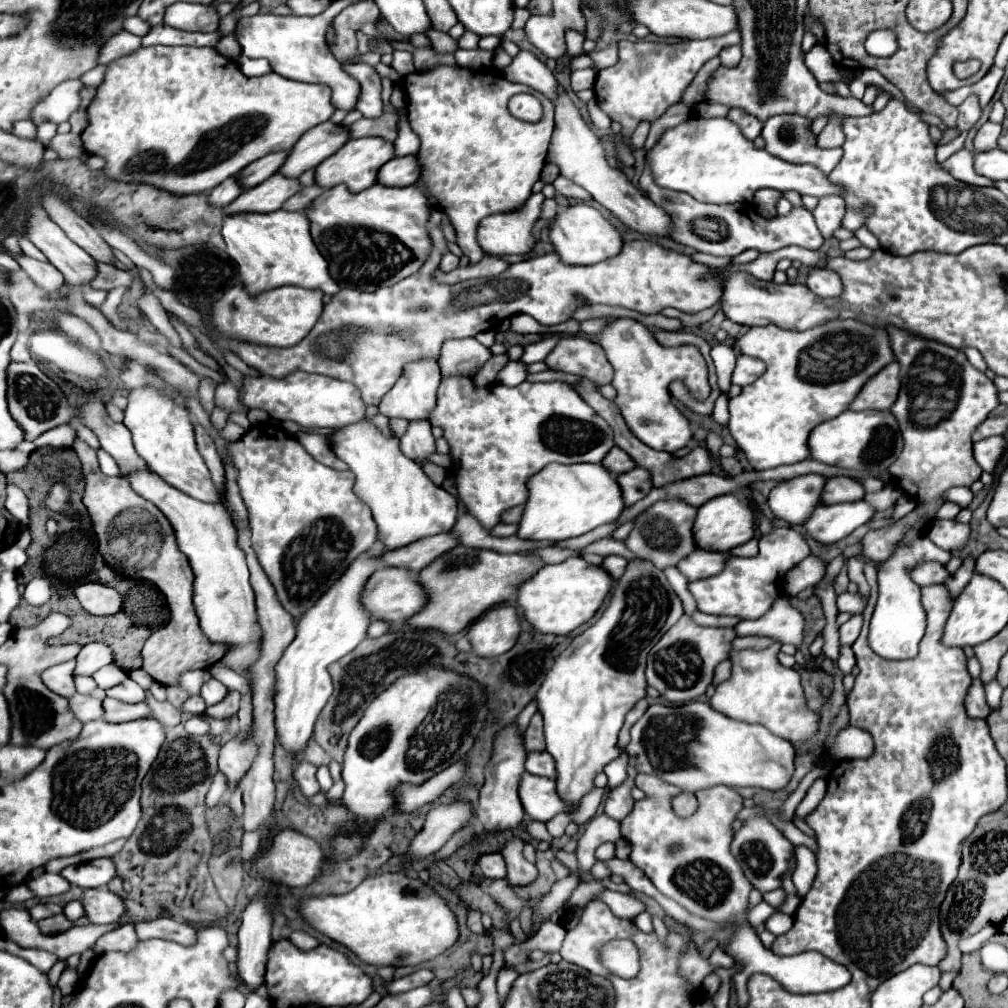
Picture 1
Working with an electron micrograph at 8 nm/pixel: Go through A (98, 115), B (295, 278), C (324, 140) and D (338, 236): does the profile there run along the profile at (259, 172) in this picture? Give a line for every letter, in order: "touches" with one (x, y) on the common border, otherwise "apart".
A: touches (261, 157)
B: apart
C: touches (282, 163)
D: apart

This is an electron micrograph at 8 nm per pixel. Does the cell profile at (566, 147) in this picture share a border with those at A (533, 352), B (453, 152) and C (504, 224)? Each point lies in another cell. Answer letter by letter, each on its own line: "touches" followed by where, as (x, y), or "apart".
A: apart
B: touches (552, 133)
C: apart

